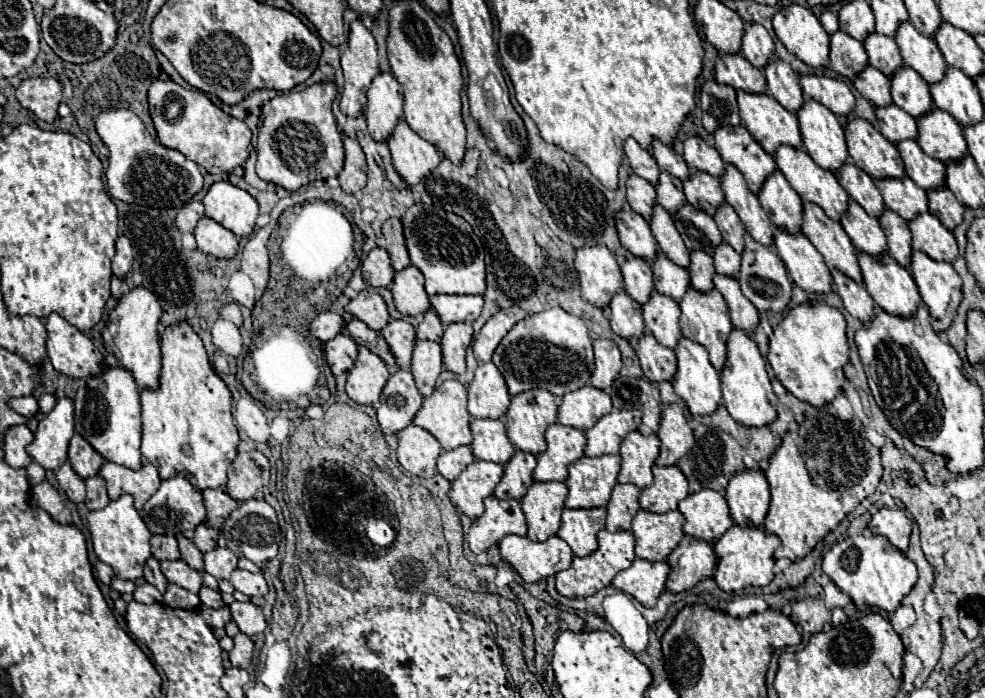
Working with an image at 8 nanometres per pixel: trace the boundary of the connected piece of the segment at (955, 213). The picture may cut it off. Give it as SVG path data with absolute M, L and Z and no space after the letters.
M933 188L927 192L929 198L929 212L939 216L939 220L947 226L947 228L955 228L957 224L961 224L963 220L963 212L965 206L955 198L955 194L949 188Z

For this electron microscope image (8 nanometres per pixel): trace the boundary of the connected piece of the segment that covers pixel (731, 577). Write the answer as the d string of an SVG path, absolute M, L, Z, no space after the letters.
M737 524L729 528L715 542L717 566L713 578L717 580L719 588L725 592L735 592L749 586L767 586L773 580L773 566L775 566L773 552L777 546L779 546L779 538L775 534L769 534L765 528L737 526Z

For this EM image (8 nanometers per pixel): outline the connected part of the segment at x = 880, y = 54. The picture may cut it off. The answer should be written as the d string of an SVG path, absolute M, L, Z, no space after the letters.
M871 32L863 44L869 56L869 64L875 64L875 68L879 68L885 76L891 76L899 66L903 66L895 38Z

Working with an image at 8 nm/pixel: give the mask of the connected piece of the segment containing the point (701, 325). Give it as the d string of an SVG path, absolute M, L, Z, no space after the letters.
M693 286L687 288L683 300L679 302L679 308L681 308L681 320L679 320L679 326L681 326L681 332L685 338L693 340L693 342L699 342L701 346L707 348L709 352L709 360L711 364L721 370L723 364L725 364L725 344L727 344L727 336L733 328L731 320L729 320L729 312L727 312L727 304L721 296L721 292L717 288L709 290L709 292L699 292L695 290Z

